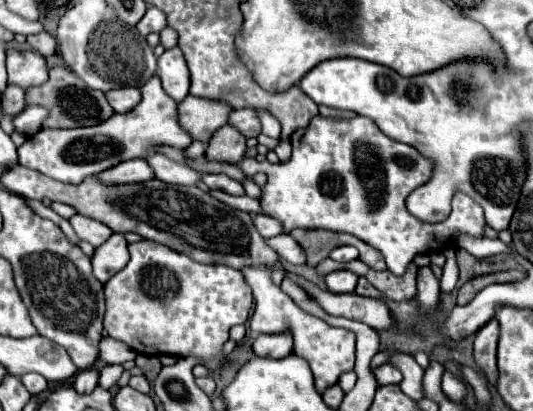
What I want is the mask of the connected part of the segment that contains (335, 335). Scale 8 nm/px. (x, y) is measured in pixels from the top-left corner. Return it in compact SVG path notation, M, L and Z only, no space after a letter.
M246 267L244 271L246 283L252 287L254 293L254 313L250 319L250 331L254 335L268 335L268 333L284 333L290 331L294 337L294 347L292 355L298 355L308 361L312 375L314 375L314 385L316 391L322 395L328 387L336 385L340 375L346 371L352 371L355 365L356 335L346 329L336 329L324 323L318 317L312 317L304 311L300 311L294 301L280 291L270 279L270 269L266 267Z

